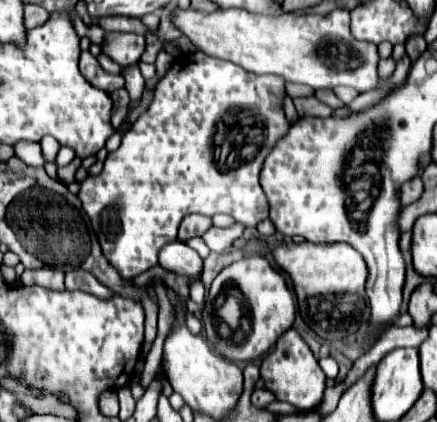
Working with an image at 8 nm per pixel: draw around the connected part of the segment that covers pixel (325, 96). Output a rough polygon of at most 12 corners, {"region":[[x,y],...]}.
{"region":[[317,90],[314,96],[337,109],[343,105],[333,90]]}

